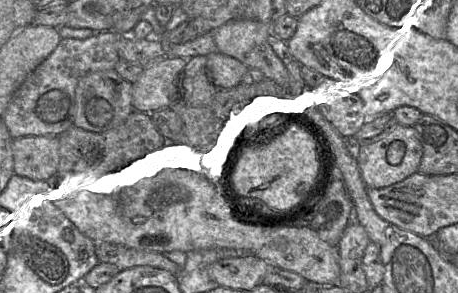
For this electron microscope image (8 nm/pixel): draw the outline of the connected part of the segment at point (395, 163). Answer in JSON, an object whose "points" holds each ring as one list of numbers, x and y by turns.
{"points":[[397,123,388,134,372,143,357,144,356,159,367,188,384,188,398,183,418,171,423,156,423,146,416,129]]}

